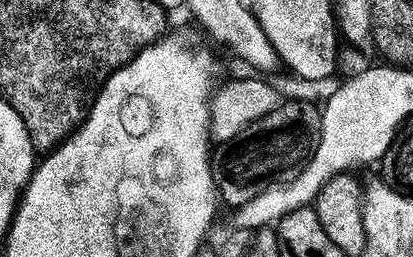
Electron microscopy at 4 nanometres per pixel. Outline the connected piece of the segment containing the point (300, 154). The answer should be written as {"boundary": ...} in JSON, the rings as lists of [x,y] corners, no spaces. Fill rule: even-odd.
{"boundary":[[[282,101],[262,118],[247,124],[247,128],[212,151],[213,184],[220,201],[224,205],[226,202],[229,208],[242,206],[269,185],[271,176],[281,176],[284,170],[293,172],[304,166],[317,147],[320,134],[318,107],[305,102]]]}

